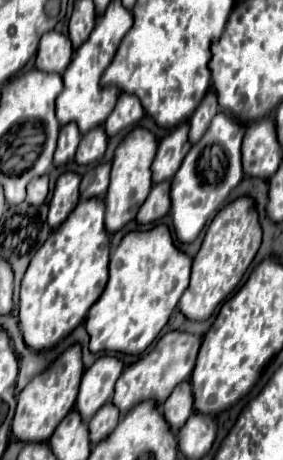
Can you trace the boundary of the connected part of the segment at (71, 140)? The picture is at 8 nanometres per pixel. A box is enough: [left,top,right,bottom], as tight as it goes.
[54,123,80,167]

